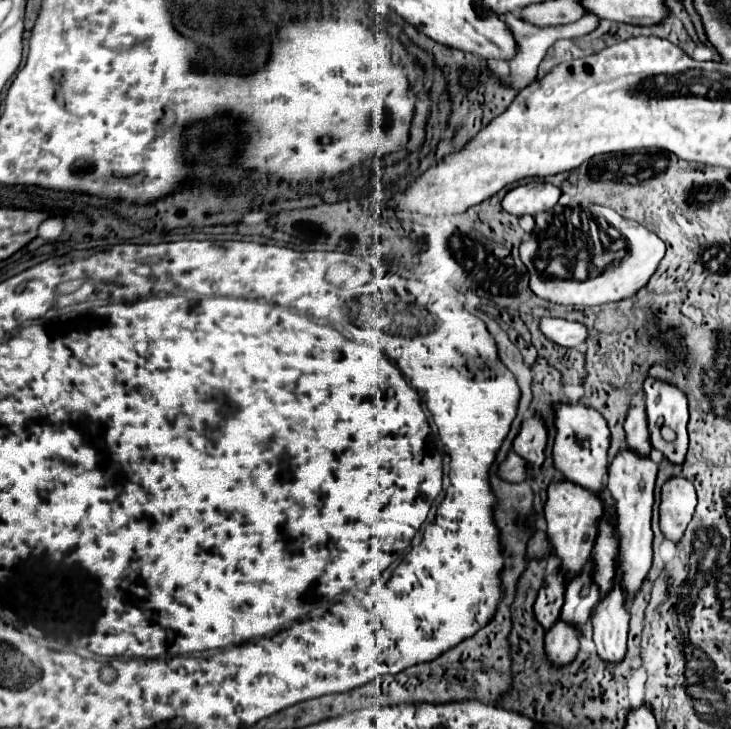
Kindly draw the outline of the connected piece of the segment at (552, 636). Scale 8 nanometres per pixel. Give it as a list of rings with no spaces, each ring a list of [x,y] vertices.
[[[557,622],[547,634],[545,634],[545,654],[547,660],[555,668],[563,668],[575,660],[579,652],[579,640],[581,632],[565,622]]]

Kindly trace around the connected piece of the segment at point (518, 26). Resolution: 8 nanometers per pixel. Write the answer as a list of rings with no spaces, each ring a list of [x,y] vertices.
[[[513,10],[511,14],[505,14],[505,20],[507,20],[507,26],[511,28],[515,40],[517,40],[517,46],[519,46],[519,52],[513,60],[505,62],[505,66],[509,66],[509,72],[505,72],[503,76],[503,82],[513,86],[515,90],[521,90],[525,88],[527,84],[531,84],[535,80],[535,74],[537,74],[537,64],[543,60],[547,48],[557,42],[557,40],[563,40],[563,38],[579,38],[583,34],[591,34],[591,30],[595,30],[595,26],[599,26],[601,18],[595,18],[595,14],[585,14],[583,18],[579,18],[577,22],[571,22],[571,24],[563,24],[563,26],[531,26],[531,22],[523,22],[523,18],[519,18],[519,10]]]

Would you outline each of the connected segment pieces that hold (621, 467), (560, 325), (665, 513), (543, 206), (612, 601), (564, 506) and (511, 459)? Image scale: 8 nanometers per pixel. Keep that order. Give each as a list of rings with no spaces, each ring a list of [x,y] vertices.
[[[623,450],[615,456],[609,468],[607,488],[617,506],[617,532],[619,532],[619,574],[623,574],[623,590],[635,598],[639,586],[643,586],[645,576],[651,570],[653,560],[653,532],[651,532],[651,506],[653,506],[653,486],[657,476],[657,464],[643,458],[631,450]]]
[[[539,318],[539,330],[549,338],[551,342],[567,348],[581,346],[585,342],[587,330],[579,322],[569,322],[563,318]]]
[[[671,478],[661,488],[659,504],[659,526],[667,540],[679,542],[695,512],[697,496],[695,488],[685,478]]]
[[[527,182],[515,186],[503,198],[503,208],[516,216],[536,216],[551,210],[561,196],[561,190],[549,182]]]
[[[617,580],[611,594],[597,604],[591,622],[597,654],[603,658],[603,662],[621,662],[627,652],[629,612],[625,606],[625,594]]]
[[[555,482],[549,486],[549,500],[545,504],[545,520],[547,520],[547,540],[551,544],[551,552],[561,560],[559,568],[567,580],[575,578],[591,558],[593,542],[597,536],[597,520],[603,514],[603,502],[591,494],[589,490],[575,486],[573,482]]]
[[[515,452],[507,454],[507,458],[499,464],[497,474],[505,482],[523,482],[529,478],[529,470],[525,468],[525,460],[521,456],[517,456]]]

